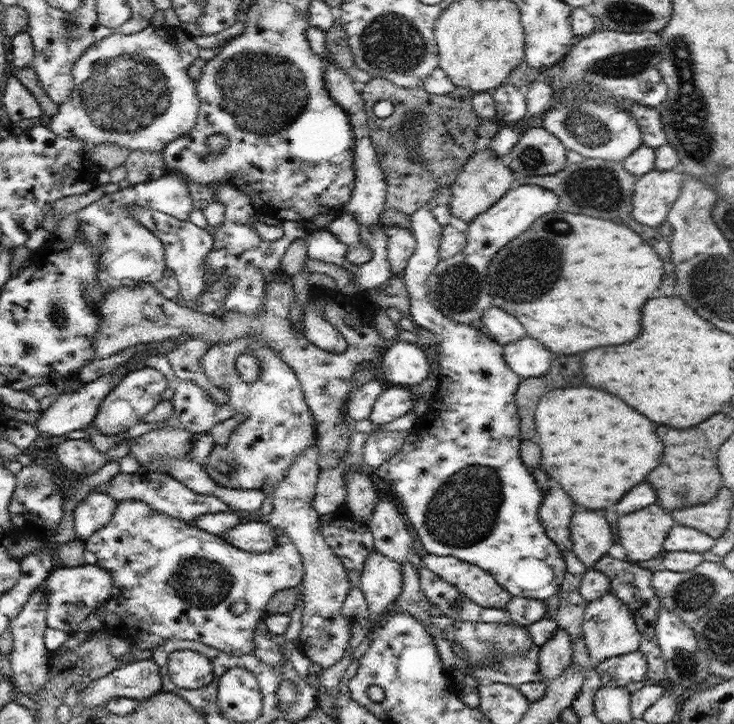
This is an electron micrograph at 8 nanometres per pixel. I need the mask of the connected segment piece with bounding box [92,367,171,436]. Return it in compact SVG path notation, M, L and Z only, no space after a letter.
M139 367L128 372L121 382L107 395L100 404L93 425L104 436L114 436L130 430L142 422L142 418L154 410L160 402L164 401L166 388L171 386L167 379L153 367Z

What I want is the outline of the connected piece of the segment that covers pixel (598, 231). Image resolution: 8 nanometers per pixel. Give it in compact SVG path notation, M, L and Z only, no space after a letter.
M556 210L537 218L526 232L493 255L488 266L488 287L492 304L513 314L532 338L546 344L552 352L576 354L596 346L636 340L642 330L642 306L648 294L660 288L662 276L662 258L628 226Z

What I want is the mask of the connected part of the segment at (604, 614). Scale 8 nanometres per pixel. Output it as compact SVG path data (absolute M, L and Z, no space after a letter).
M612 591L588 603L582 632L586 649L595 663L639 650L641 634L636 627L634 615L630 612L630 607Z

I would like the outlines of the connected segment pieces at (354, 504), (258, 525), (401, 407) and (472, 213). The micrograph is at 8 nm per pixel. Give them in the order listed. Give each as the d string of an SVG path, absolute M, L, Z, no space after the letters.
M360 468L356 470L356 473L345 475L348 477L348 487L344 504L358 520L366 520L374 512L379 498L369 476L362 473Z
M250 518L242 520L230 531L224 531L221 537L240 551L264 553L278 543L276 535L276 530L270 524Z
M407 387L385 389L376 400L369 420L382 426L407 416L413 410L413 395Z
M475 149L466 165L458 172L456 180L452 181L452 198L448 202L452 216L470 224L478 214L488 210L515 185L514 173L508 162L500 159L492 149Z

